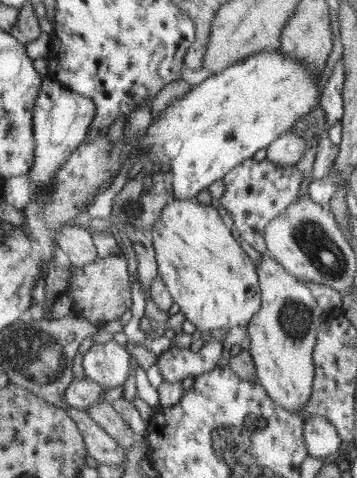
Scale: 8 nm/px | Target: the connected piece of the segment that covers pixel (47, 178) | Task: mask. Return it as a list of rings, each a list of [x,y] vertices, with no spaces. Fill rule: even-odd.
[[[47,74],[32,109],[32,135],[34,135],[34,164],[29,171],[32,198],[38,203],[48,203],[48,195],[54,189],[54,175],[68,161],[68,157],[86,139],[88,127],[94,120],[96,104],[93,99],[77,94],[63,87],[59,81]]]

